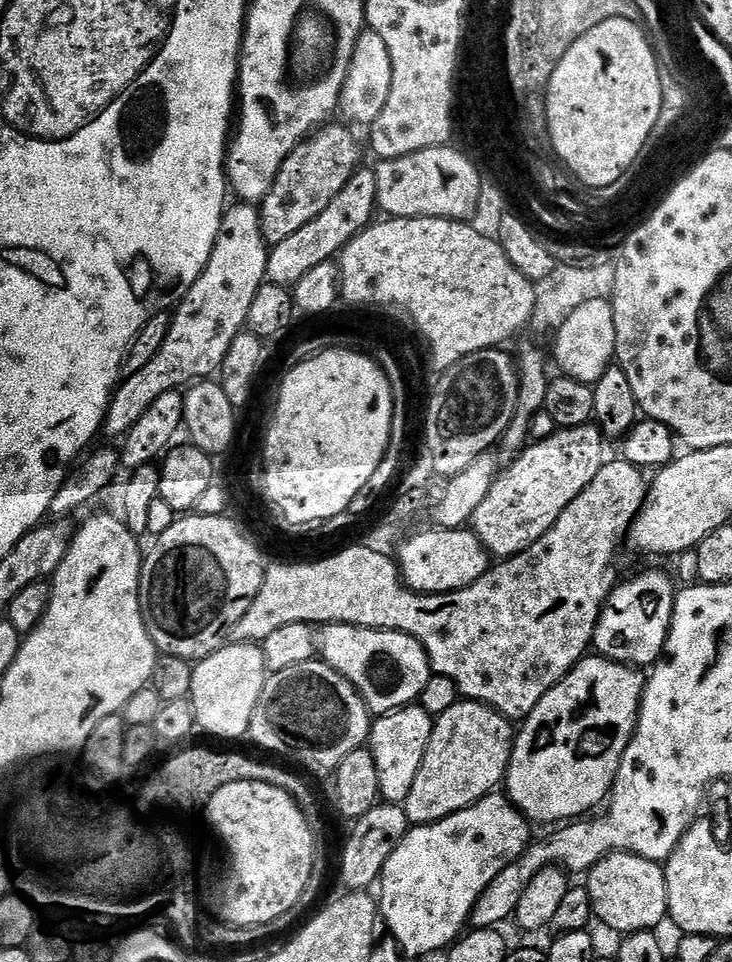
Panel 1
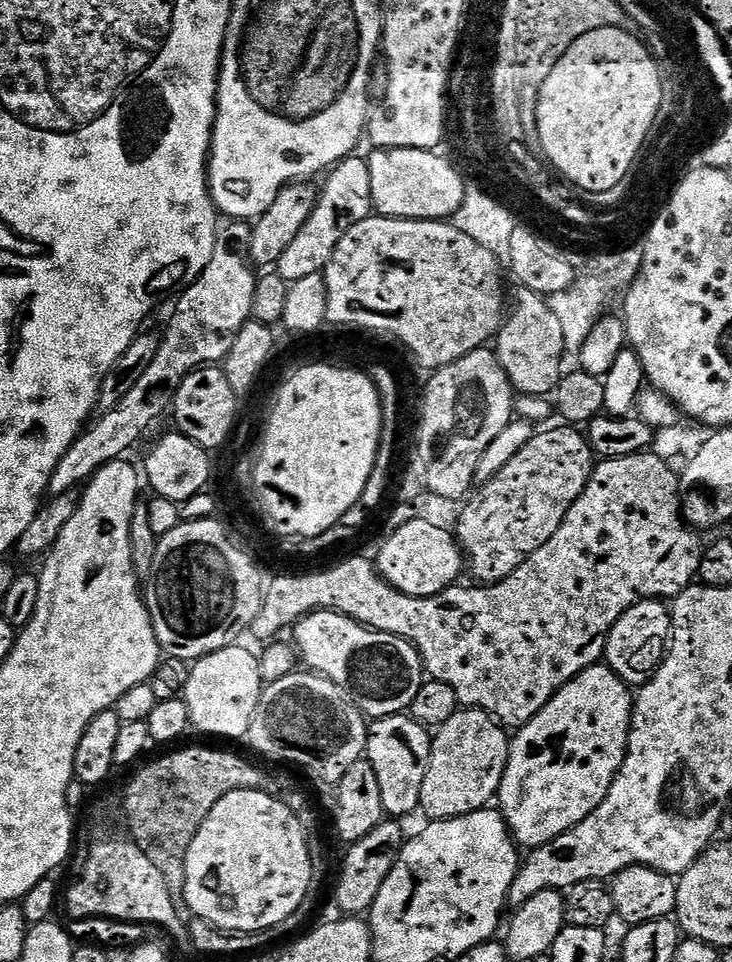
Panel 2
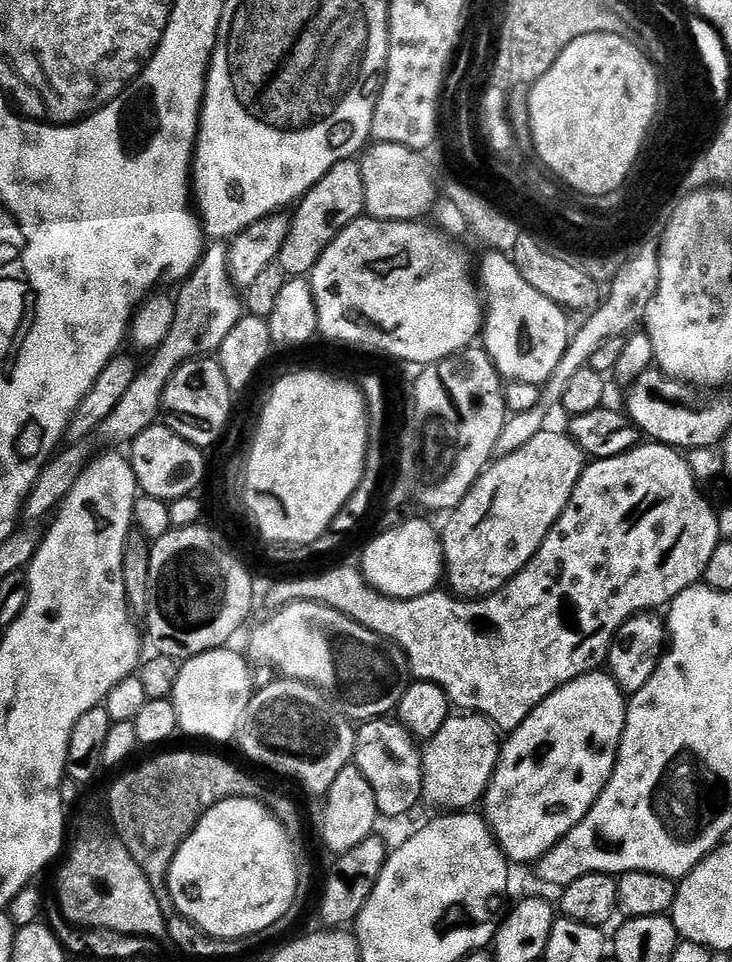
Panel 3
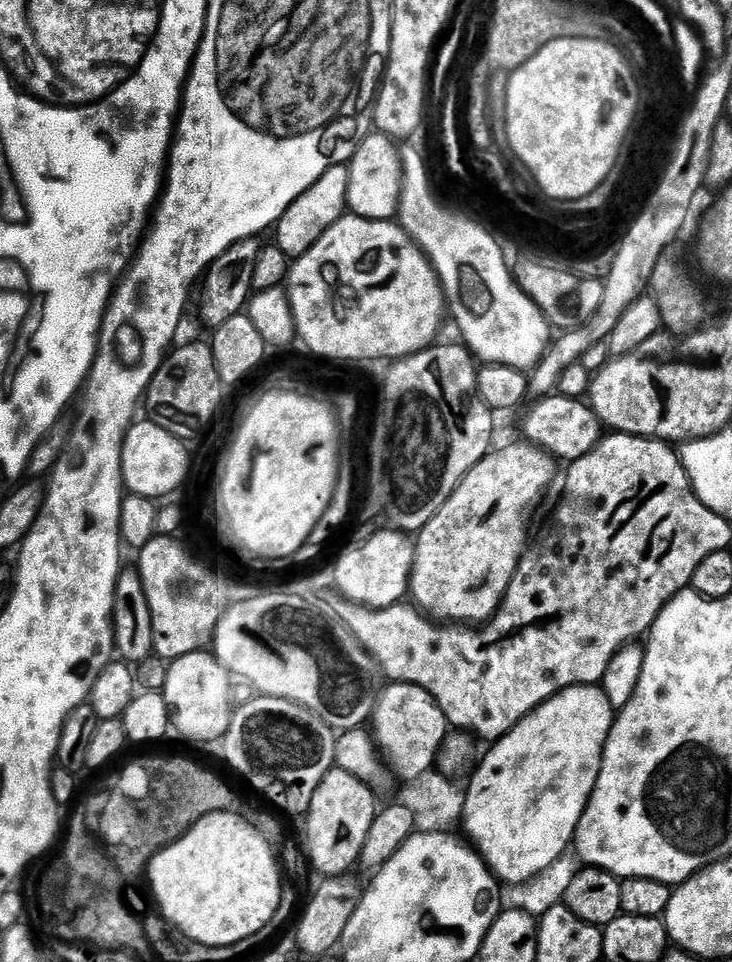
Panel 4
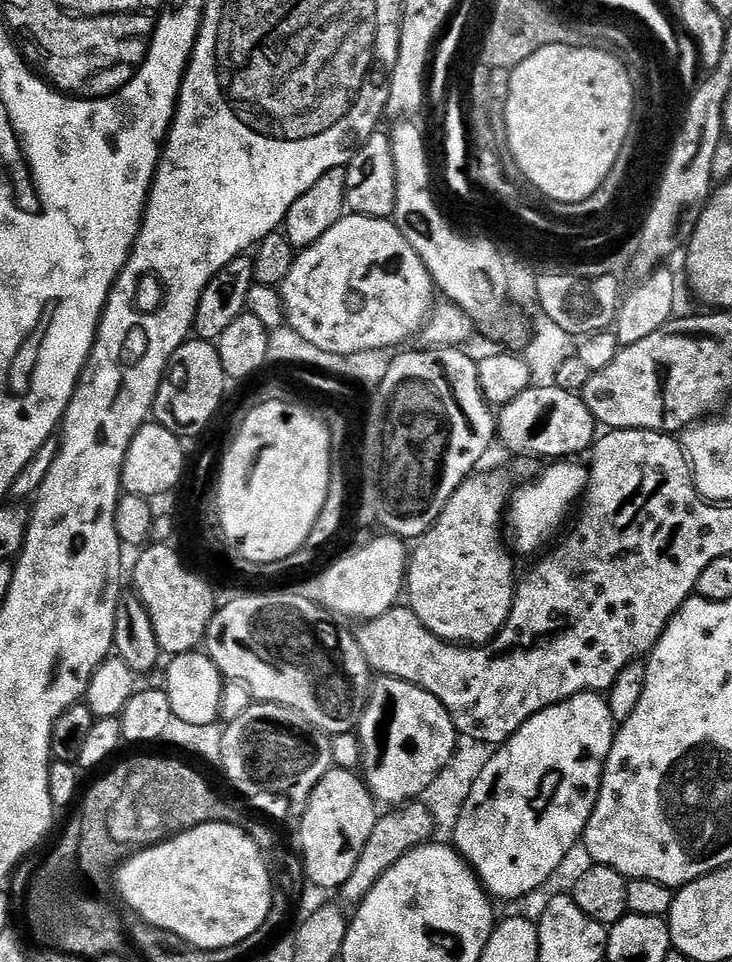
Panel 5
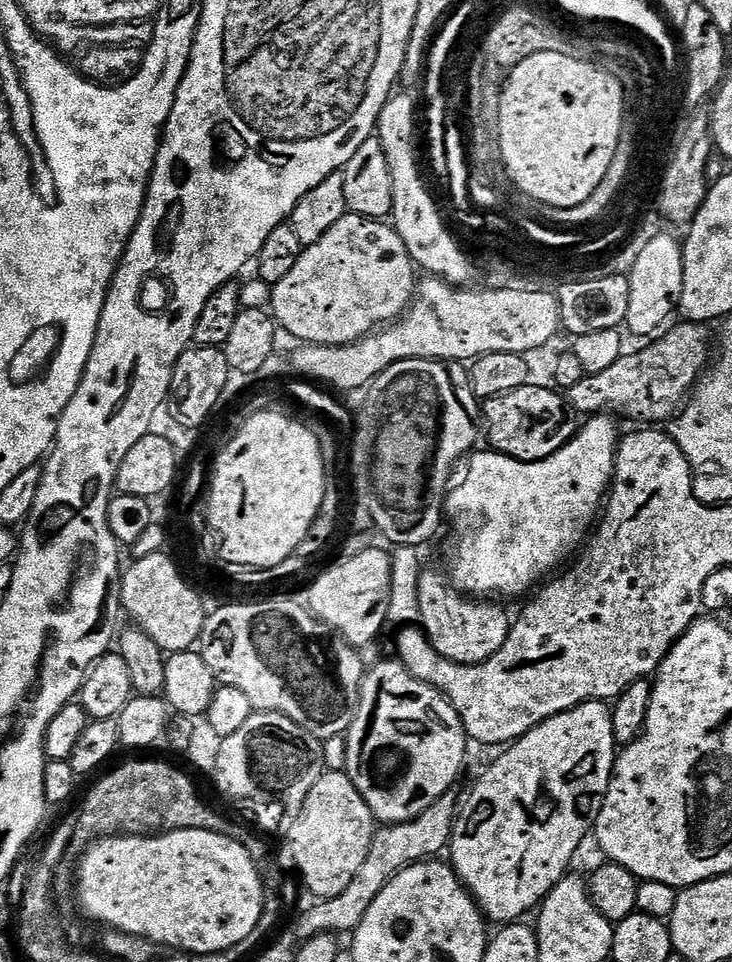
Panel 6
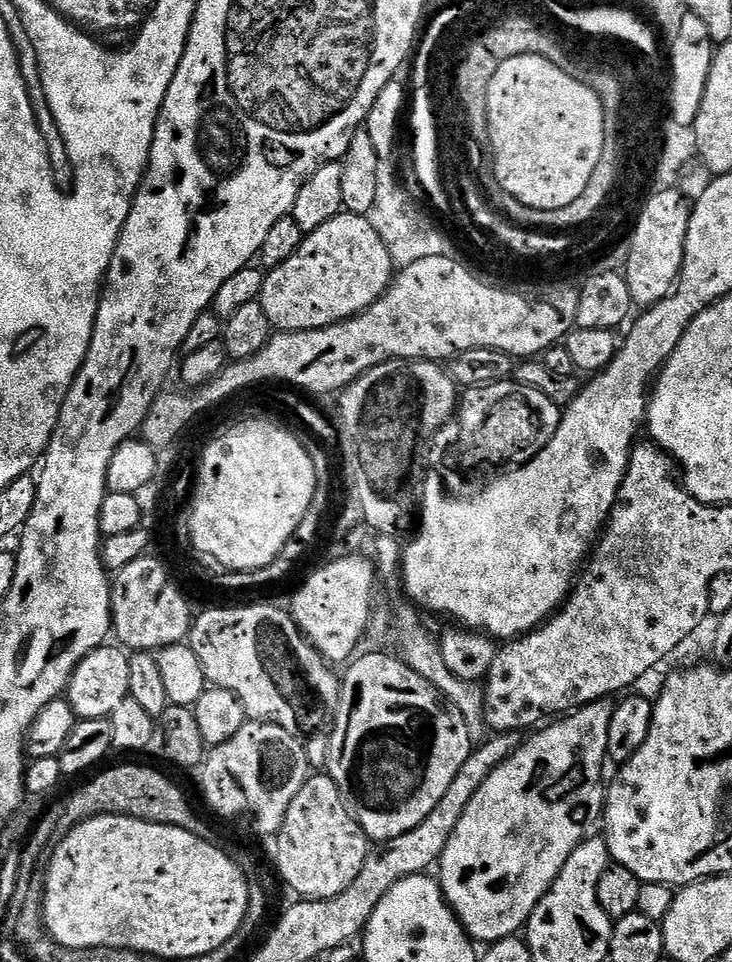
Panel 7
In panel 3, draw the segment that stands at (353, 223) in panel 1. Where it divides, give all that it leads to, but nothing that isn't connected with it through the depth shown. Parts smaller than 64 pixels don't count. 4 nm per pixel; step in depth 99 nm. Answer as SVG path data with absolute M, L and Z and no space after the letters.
M343 160L327 172L295 205L296 217L291 217L288 233L282 242L278 265L288 278L307 277L330 242L347 224L361 219L364 212L364 187L359 163Z

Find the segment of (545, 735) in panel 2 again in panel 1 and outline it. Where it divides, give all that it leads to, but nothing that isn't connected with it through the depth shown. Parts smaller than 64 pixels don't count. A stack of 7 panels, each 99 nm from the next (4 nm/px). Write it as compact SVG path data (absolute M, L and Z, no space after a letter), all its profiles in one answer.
M589 654L575 664L566 674L566 678L562 678L547 694L542 698L542 702L538 702L538 706L534 706L534 710L528 715L527 720L523 721L524 728L515 733L514 743L512 746L512 757L508 763L508 774L506 777L506 795L511 800L519 812L522 813L533 825L536 824L556 824L561 822L572 822L583 812L588 812L591 808L596 808L600 803L609 799L612 784L616 780L616 775L620 769L620 763L624 757L626 746L632 741L632 735L636 732L636 722L640 714L640 701L644 699L644 686L646 680L643 675L635 667L627 664L619 664L613 660L605 660L599 654Z

